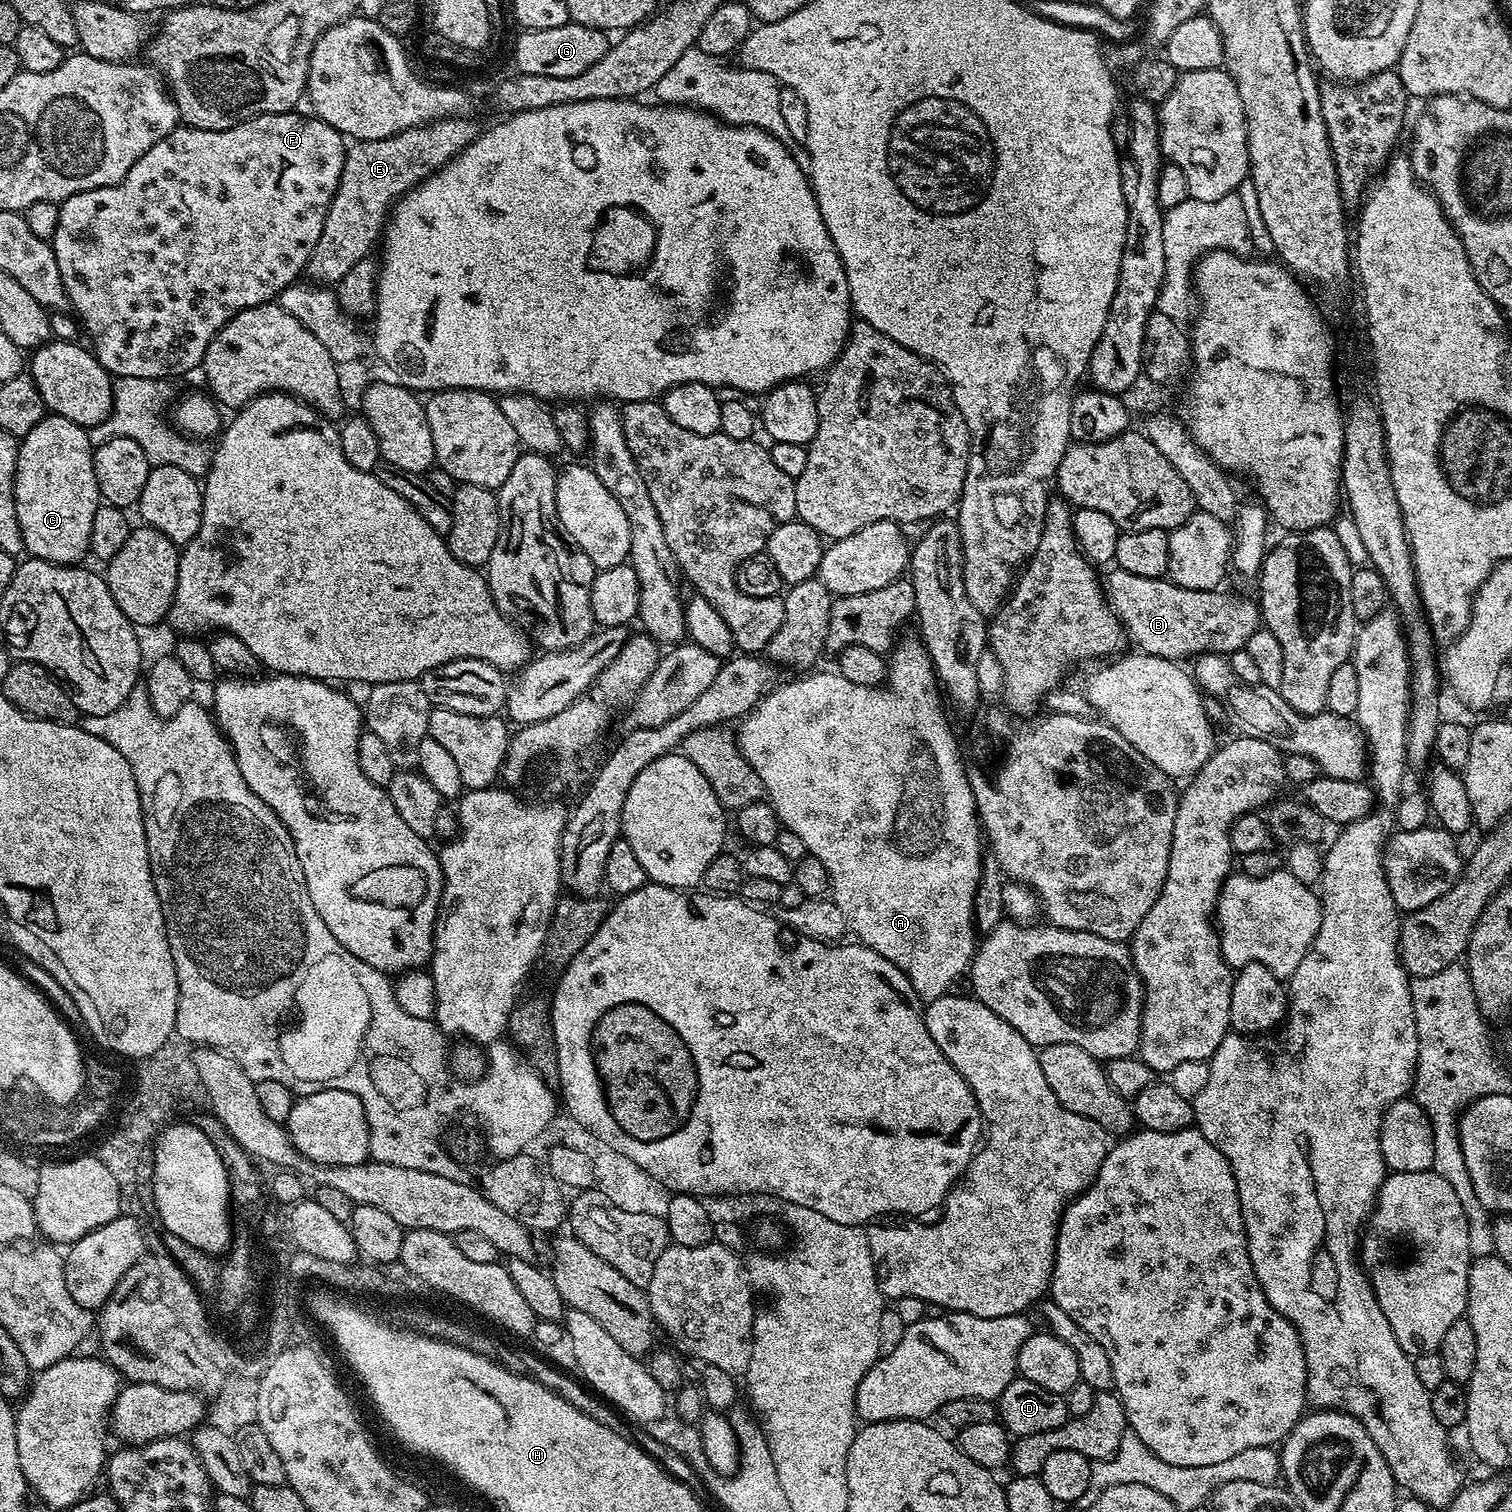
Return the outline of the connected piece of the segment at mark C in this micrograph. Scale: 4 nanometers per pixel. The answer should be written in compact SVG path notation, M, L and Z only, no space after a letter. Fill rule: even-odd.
M45 415L44 419L38 422L38 426L34 426L34 430L30 430L22 437L18 444L16 454L16 513L18 514L18 526L22 530L22 538L24 539L24 552L29 557L45 560L51 564L75 564L79 565L83 556L89 555L88 543L90 542L90 525L94 522L94 514L98 511L102 503L102 497L98 490L98 482L94 478L94 462L92 454L94 446L90 442L87 431L79 428L74 422L70 422L61 416Z

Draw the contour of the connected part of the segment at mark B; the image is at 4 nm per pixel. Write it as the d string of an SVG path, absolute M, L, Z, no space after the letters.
M1118 567L1111 571L1102 584L1108 607L1124 625L1127 639L1133 640L1143 655L1184 662L1205 652L1231 654L1241 651L1250 634L1262 626L1260 605L1255 599L1243 600L1225 590L1186 590L1171 579L1138 578L1138 574L1126 574Z

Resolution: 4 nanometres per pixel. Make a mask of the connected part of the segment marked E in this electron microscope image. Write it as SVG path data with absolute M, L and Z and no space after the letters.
M467 115L448 116L444 120L431 120L428 124L419 124L416 128L407 128L390 138L381 140L355 141L344 153L344 165L342 166L342 178L338 190L328 207L326 222L322 226L322 238L318 238L318 246L308 259L307 275L313 281L324 286L335 286L340 283L358 262L369 259L372 243L377 243L381 237L385 223L390 215L390 209L395 201L404 193L421 184L427 176L433 176L439 168L459 156L466 145L472 143L474 131Z

